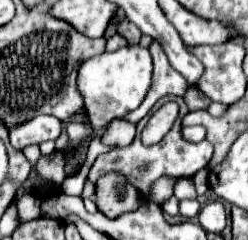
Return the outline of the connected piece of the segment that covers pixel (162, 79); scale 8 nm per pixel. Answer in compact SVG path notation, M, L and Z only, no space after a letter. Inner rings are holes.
M152 39L148 49L150 49L152 59L154 59L154 87L150 89L150 95L146 95L144 103L136 111L132 111L130 115L124 117L132 123L138 123L152 109L152 105L160 97L164 97L164 95L184 95L186 89L188 89L188 83L182 79L182 75L178 75L178 71L172 69L166 53L162 51L162 45L156 39Z

